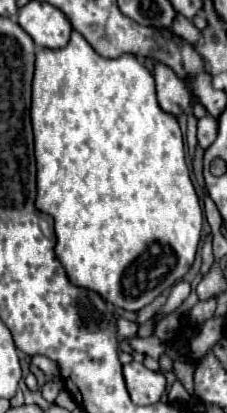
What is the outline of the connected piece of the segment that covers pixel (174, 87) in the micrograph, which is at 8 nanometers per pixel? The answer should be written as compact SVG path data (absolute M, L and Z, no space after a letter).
M162 63L154 65L154 79L156 79L156 97L160 107L178 117L180 113L186 113L190 109L192 97L188 95L186 85L176 79L174 71L168 71L168 67L164 67Z

